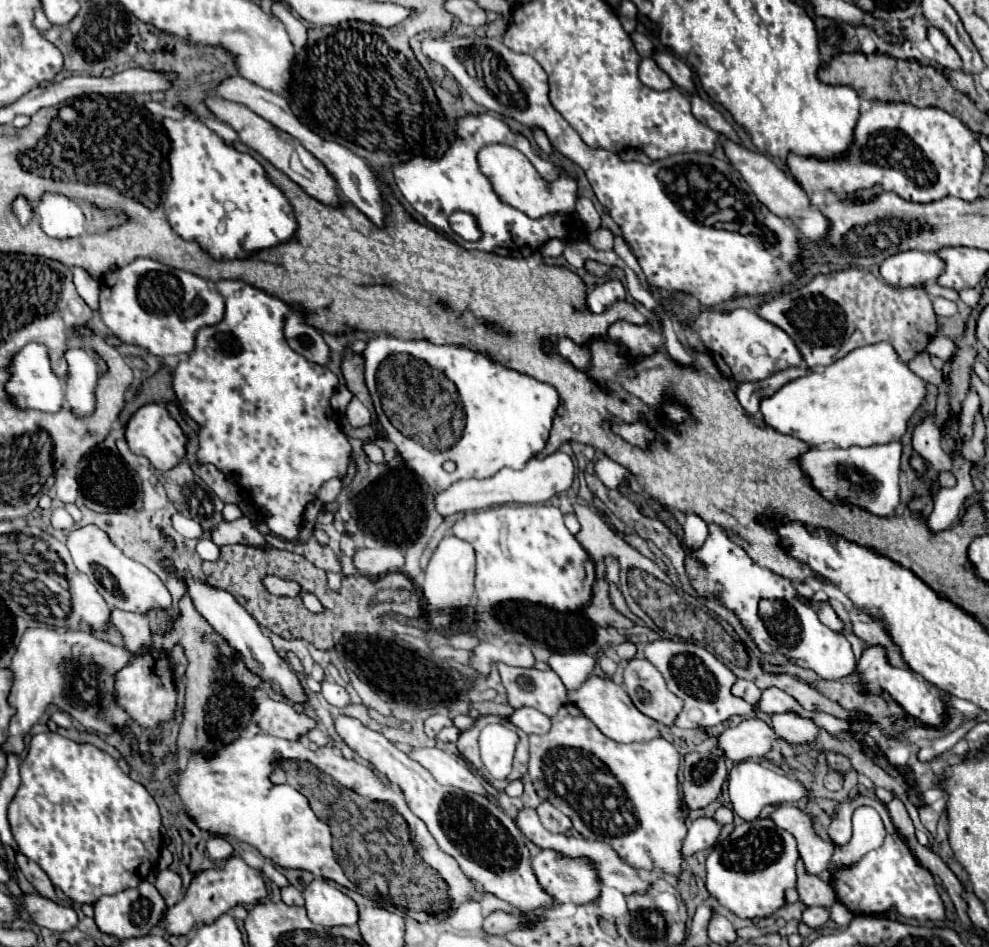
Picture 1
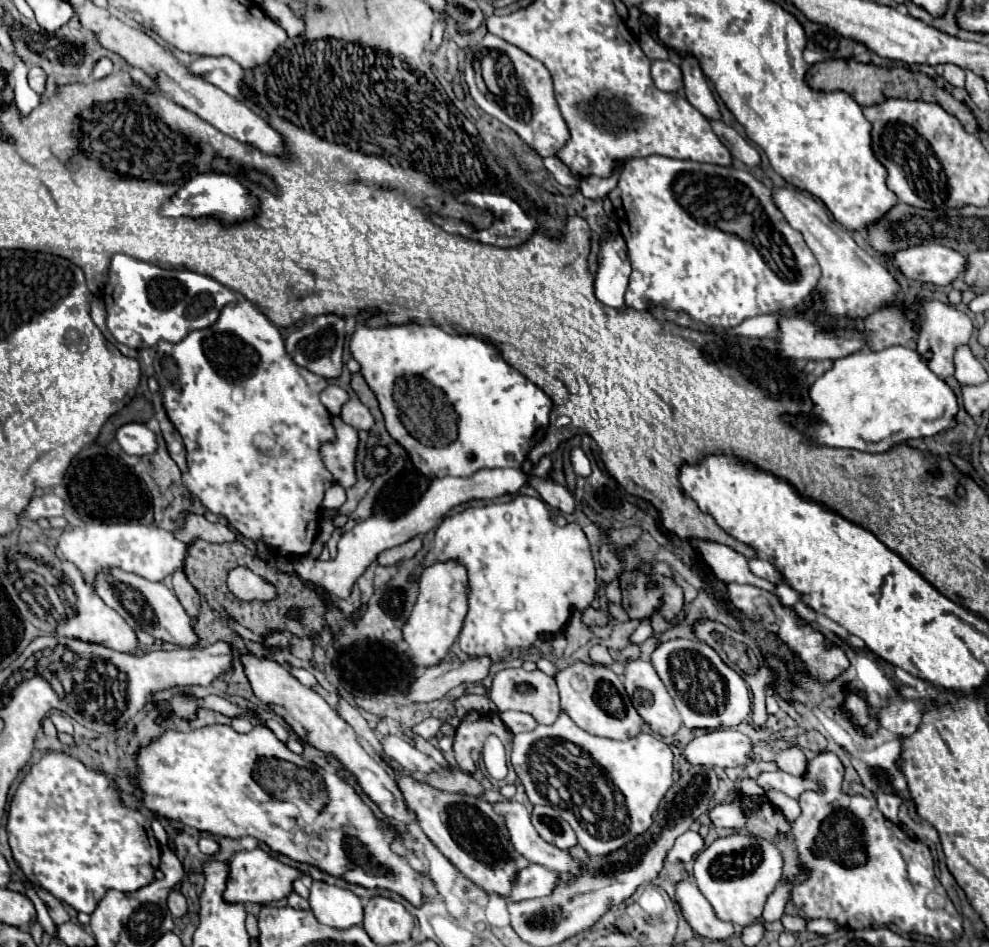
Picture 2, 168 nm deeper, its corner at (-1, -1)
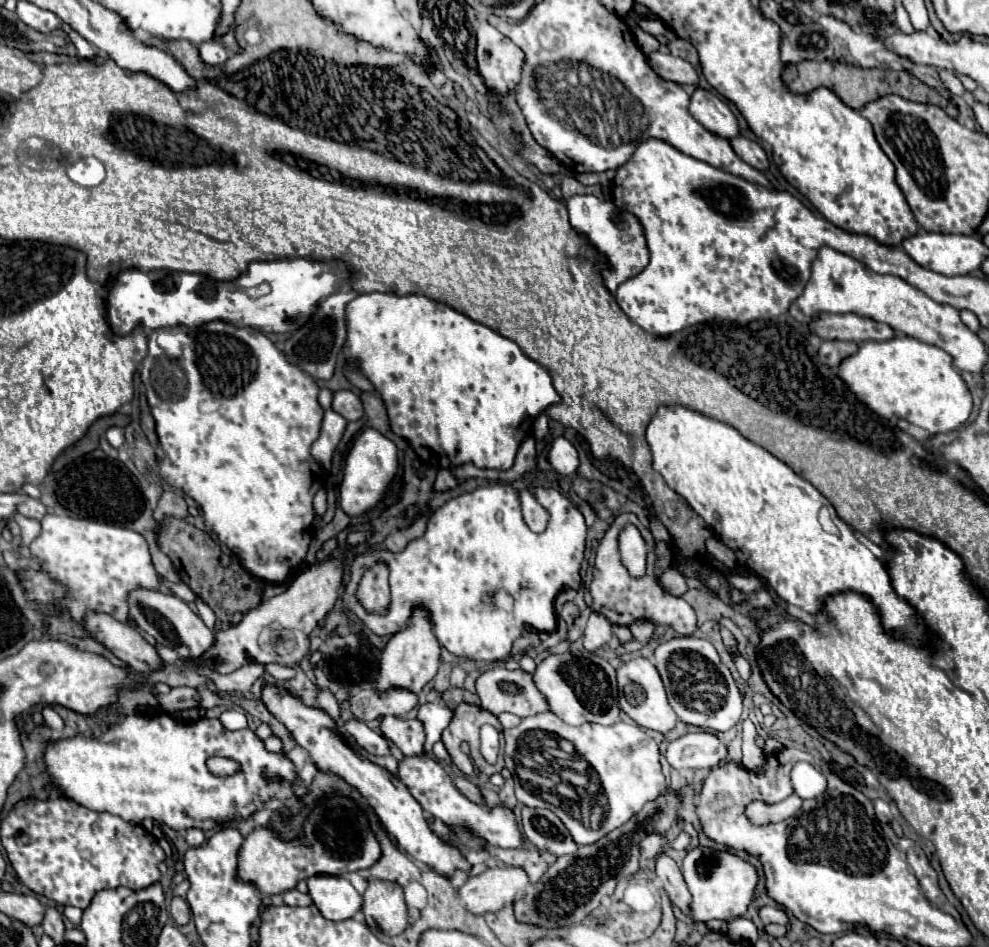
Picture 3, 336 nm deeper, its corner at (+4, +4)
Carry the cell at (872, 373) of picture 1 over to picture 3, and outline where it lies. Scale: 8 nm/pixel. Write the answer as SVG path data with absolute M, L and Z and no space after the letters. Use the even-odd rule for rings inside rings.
M896 336L886 342L862 342L854 356L842 360L836 374L878 416L904 418L930 434L962 428L972 412L972 394L954 368L952 356L910 336Z

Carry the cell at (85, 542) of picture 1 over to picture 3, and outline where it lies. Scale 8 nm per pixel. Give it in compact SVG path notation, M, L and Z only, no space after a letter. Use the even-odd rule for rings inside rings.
M136 590L130 594L128 604L130 604L130 620L138 624L140 630L154 636L158 644L174 648L186 660L198 660L216 642L212 630L206 628L200 616L194 614L186 602L182 602L172 594L154 592L154 590Z

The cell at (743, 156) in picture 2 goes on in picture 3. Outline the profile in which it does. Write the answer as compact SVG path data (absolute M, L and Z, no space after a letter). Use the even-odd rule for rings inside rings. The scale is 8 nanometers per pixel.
M736 136L736 138L730 140L730 144L732 144L734 152L736 152L746 164L750 164L752 168L756 168L756 170L760 170L760 172L766 172L766 170L770 168L770 162L768 162L766 152L764 152L756 142L752 142L752 140L748 140L748 138L742 138L742 136Z

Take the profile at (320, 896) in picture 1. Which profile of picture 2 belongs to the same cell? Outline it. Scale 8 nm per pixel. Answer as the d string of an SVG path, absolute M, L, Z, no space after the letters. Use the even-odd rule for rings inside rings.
M325 881L311 883L309 905L319 923L335 929L349 929L363 921L361 899L347 889Z

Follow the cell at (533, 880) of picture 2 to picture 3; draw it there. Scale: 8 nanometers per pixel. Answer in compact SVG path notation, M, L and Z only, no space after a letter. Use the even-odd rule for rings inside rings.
M492 868L486 870L484 874L470 876L468 882L458 888L458 900L472 914L488 914L488 912L498 912L500 908L512 904L512 900L522 898L526 888L528 888L528 876L522 868Z

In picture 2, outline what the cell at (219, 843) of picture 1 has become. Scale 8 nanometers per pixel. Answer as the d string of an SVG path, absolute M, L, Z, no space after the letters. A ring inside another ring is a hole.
M201 837L199 839L199 849L201 849L201 853L205 853L205 855L217 855L219 853L219 843L215 841L215 839L209 839L209 837Z

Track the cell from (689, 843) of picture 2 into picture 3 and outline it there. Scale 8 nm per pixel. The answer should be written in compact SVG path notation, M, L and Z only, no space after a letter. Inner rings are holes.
M658 834L646 836L644 840L640 840L640 858L656 858L662 850L664 850L664 838Z

